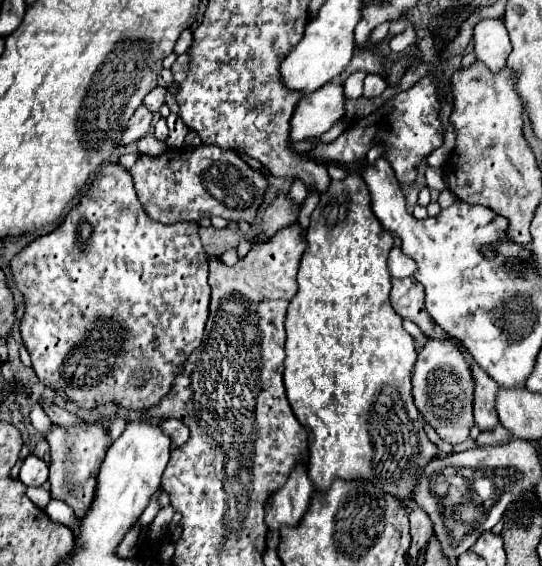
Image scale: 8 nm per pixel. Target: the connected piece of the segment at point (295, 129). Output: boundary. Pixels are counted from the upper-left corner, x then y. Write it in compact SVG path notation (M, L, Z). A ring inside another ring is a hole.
M339 84L321 86L321 90L303 96L291 116L291 142L311 140L325 134L343 114L345 94Z

